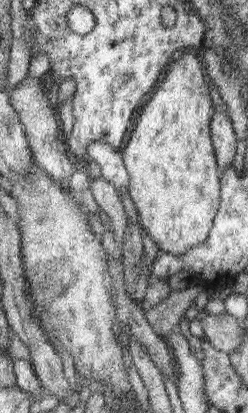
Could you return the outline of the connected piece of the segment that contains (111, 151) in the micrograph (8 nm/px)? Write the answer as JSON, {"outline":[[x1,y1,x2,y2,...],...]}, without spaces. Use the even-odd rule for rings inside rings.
{"outline":[[93,141,88,145,88,152,85,155,88,161,93,160,101,167,100,176,117,189,121,198,121,193,128,191,130,181,121,151,103,141]]}

